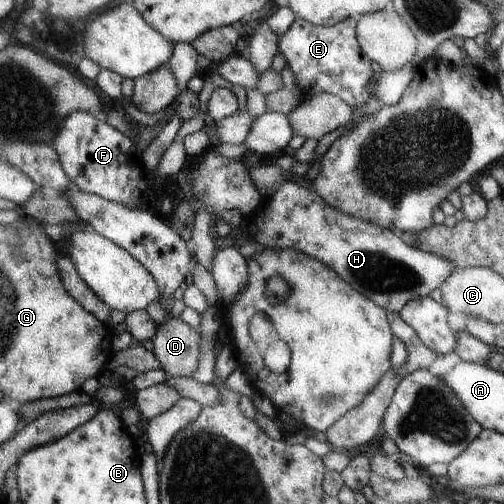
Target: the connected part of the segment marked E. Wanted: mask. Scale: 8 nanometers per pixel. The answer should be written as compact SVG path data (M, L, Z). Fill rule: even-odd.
M354 15L331 26L321 26L296 18L279 37L277 48L285 58L284 66L293 75L294 86L305 96L326 92L339 97L351 108L360 107L369 100L375 74L371 71L369 57L361 50L356 39L357 19Z

